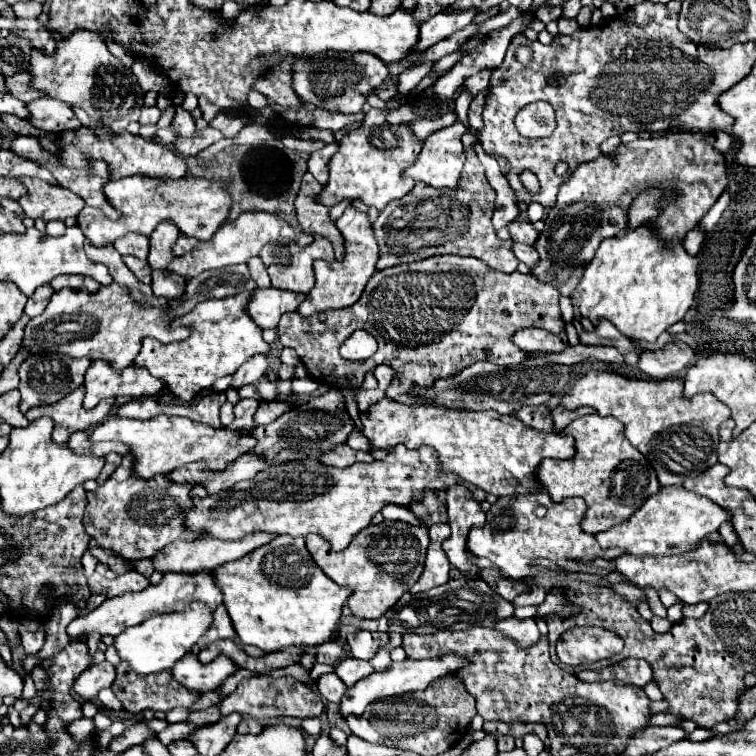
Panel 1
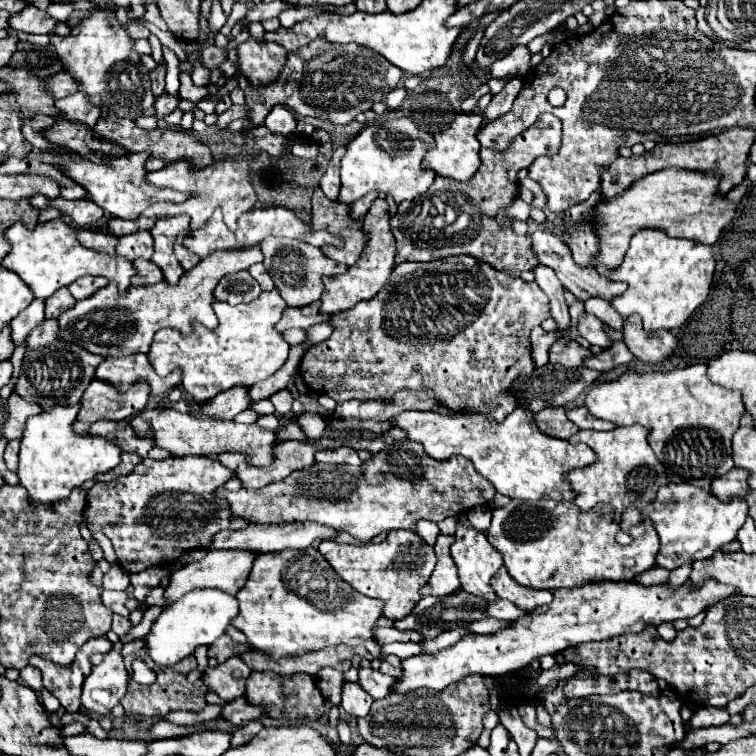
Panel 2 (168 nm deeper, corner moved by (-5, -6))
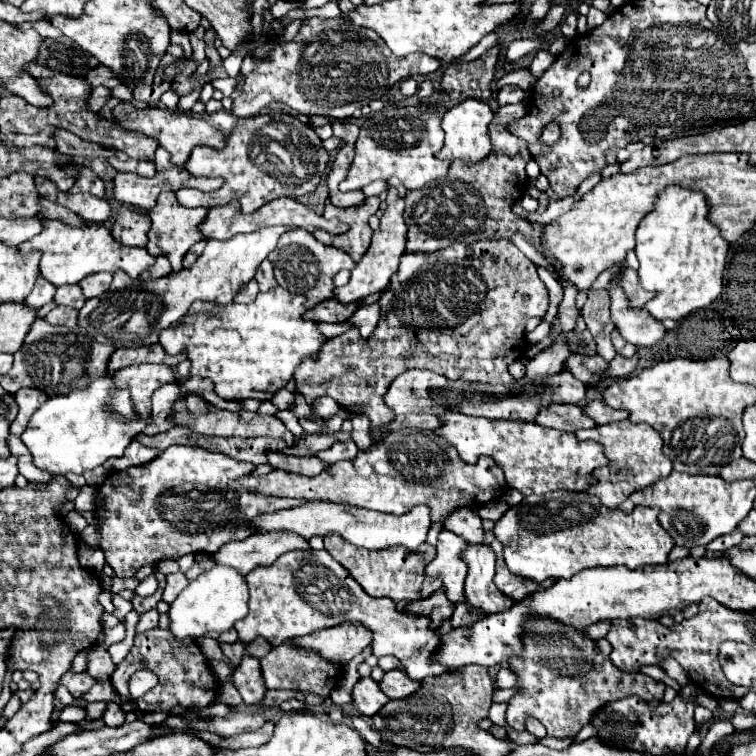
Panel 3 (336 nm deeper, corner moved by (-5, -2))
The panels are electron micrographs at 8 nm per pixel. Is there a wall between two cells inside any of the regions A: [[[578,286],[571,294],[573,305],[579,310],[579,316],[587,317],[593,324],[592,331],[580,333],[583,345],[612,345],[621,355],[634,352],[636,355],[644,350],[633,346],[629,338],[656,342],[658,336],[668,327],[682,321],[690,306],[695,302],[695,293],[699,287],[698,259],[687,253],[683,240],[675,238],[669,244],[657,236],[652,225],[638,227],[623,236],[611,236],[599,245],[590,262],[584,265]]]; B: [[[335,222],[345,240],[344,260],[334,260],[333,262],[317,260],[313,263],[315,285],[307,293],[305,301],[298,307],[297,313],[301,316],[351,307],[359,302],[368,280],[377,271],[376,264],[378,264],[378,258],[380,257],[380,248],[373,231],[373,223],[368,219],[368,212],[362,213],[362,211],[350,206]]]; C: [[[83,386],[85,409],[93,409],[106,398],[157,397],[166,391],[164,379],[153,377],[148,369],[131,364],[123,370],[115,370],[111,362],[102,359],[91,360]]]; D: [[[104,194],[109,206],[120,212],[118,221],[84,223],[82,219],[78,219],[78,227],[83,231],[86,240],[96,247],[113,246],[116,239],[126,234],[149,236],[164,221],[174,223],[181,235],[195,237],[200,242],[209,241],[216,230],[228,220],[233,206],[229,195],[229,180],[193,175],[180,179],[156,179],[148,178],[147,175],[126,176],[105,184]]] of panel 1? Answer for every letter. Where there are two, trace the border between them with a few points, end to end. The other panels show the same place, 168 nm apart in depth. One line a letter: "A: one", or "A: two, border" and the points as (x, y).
A: two, border (594, 324), (602, 317), (625, 336), (629, 337)
B: one
C: one
D: one

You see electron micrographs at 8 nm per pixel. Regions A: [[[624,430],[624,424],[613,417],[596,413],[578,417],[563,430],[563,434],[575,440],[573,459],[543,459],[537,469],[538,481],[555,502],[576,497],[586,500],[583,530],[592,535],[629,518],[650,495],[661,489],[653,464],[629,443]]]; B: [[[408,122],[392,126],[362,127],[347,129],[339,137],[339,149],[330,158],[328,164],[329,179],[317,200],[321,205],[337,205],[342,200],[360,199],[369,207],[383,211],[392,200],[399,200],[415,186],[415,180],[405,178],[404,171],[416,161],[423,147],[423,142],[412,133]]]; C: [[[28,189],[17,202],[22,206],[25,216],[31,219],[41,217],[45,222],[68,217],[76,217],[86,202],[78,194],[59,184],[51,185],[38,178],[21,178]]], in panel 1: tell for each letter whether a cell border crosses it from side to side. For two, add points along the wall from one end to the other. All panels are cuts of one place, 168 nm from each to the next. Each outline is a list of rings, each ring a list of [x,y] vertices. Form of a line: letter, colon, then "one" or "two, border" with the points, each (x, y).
A: one
B: one
C: one

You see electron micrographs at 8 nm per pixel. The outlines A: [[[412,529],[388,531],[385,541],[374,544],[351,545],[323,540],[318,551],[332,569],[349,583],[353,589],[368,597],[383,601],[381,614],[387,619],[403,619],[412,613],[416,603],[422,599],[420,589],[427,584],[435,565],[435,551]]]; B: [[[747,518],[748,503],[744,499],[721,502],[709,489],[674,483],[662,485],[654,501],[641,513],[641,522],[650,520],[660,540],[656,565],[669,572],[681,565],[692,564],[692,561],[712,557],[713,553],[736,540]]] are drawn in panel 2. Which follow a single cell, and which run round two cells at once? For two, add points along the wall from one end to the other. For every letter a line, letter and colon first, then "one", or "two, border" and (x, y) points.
A: one
B: one

